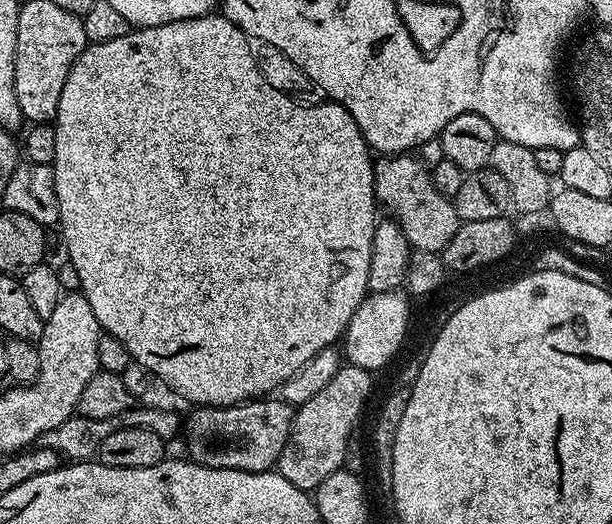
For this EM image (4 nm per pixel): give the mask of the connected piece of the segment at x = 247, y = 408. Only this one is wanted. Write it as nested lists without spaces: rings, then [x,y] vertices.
[[[267,396],[256,398],[253,402],[242,402],[239,406],[199,406],[191,411],[191,414],[184,418],[184,429],[180,434],[181,441],[186,441],[185,457],[189,461],[208,468],[265,474],[277,467],[280,452],[290,435],[295,407],[289,406],[281,397]]]

